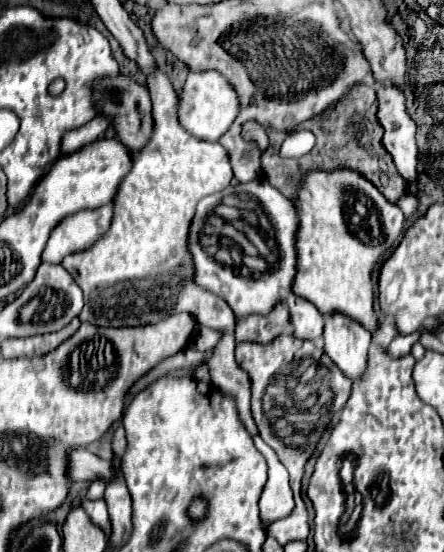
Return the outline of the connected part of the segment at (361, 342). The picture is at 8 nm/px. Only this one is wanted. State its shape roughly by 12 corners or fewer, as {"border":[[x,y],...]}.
{"border":[[347,316],[325,318],[325,354],[345,376],[367,370],[371,334]]}

